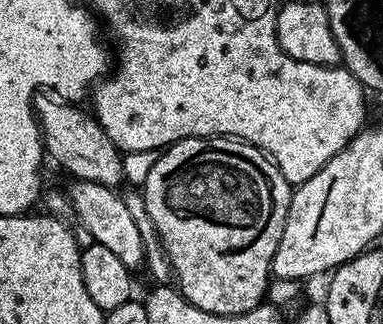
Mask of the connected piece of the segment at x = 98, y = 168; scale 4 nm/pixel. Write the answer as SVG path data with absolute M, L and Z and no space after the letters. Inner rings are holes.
M40 92L34 100L35 117L39 120L39 130L43 133L43 148L51 158L72 179L81 182L118 187L123 178L124 155L109 140L105 128L101 128L94 113L87 114L78 105L72 104L51 92Z

